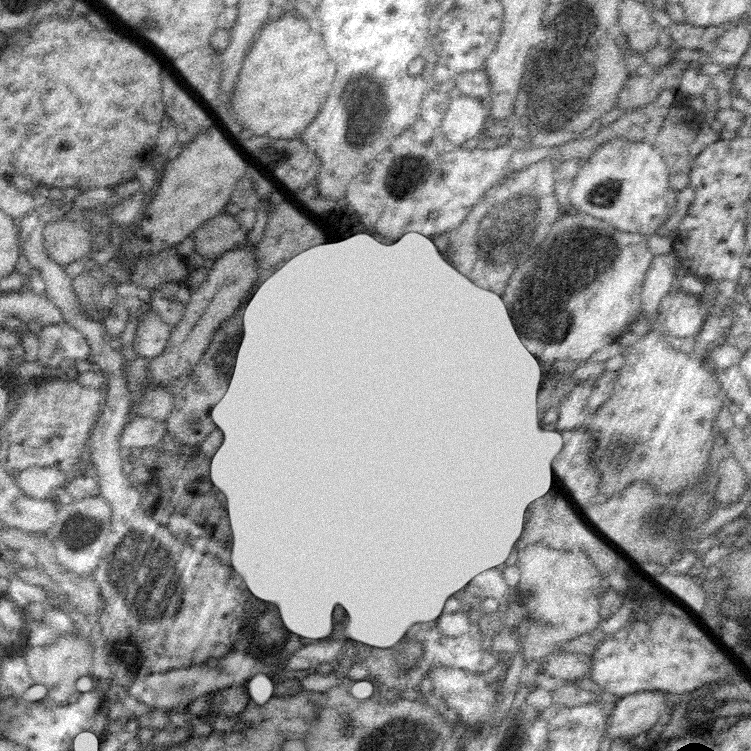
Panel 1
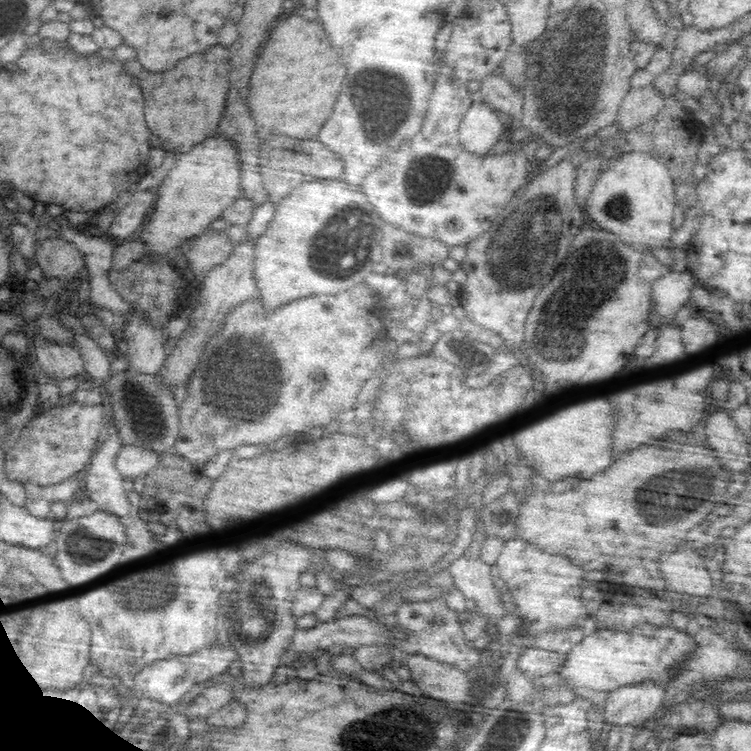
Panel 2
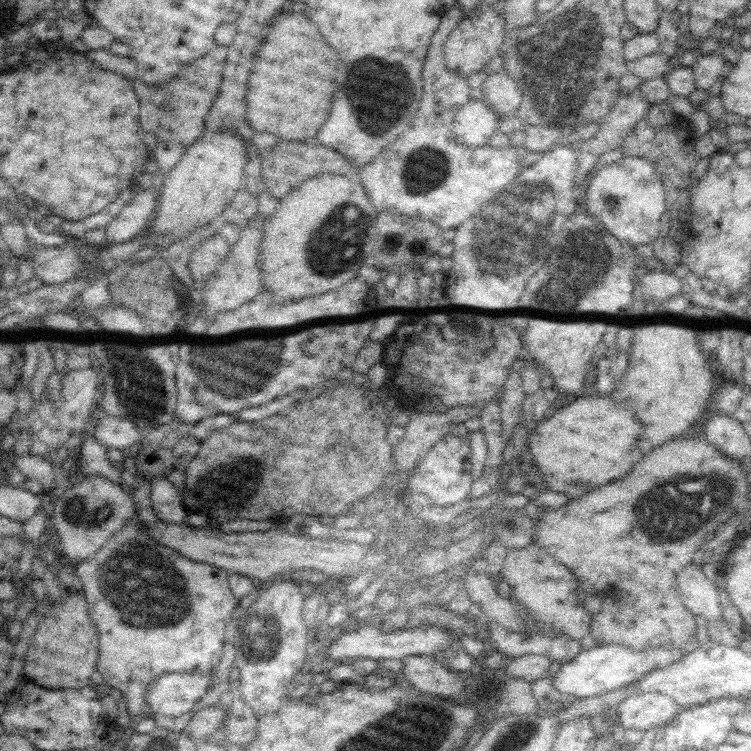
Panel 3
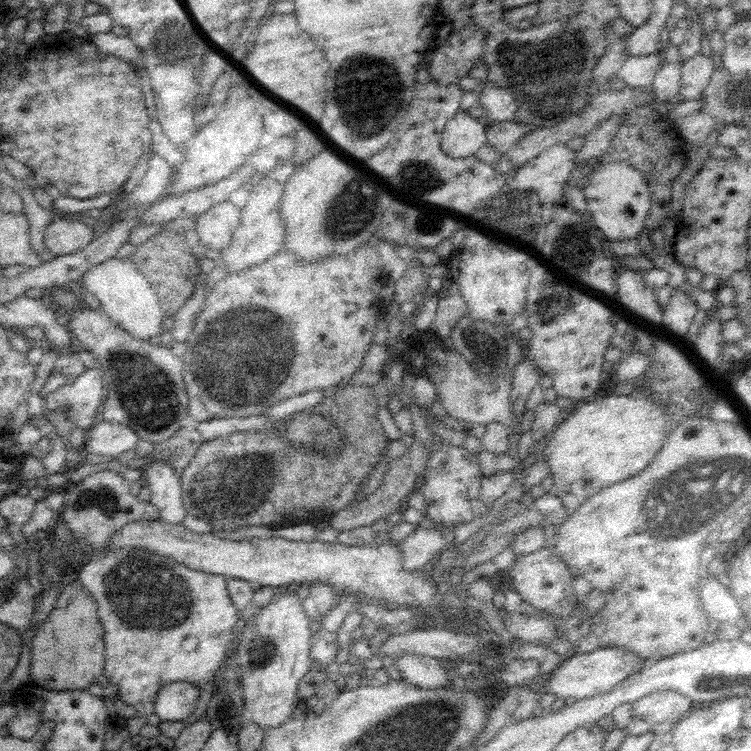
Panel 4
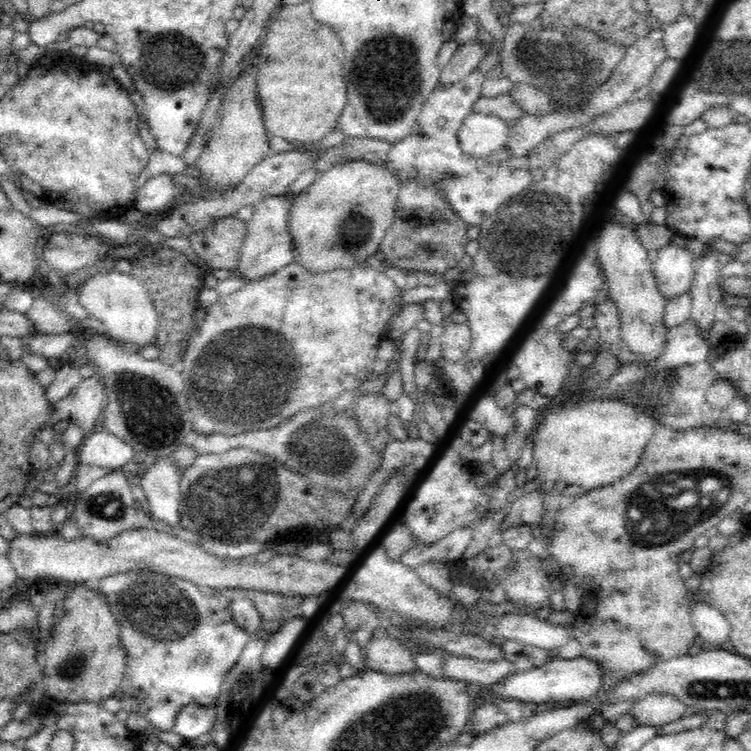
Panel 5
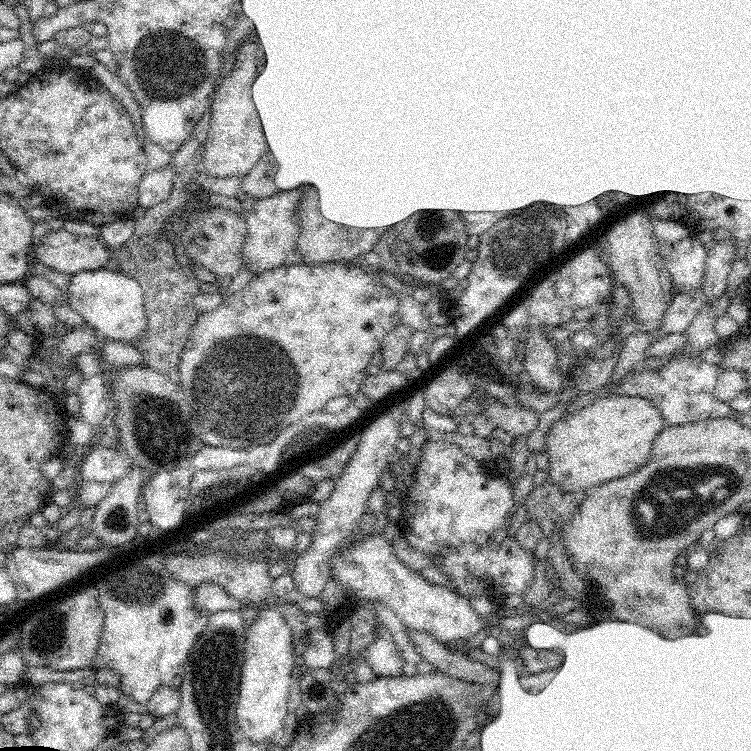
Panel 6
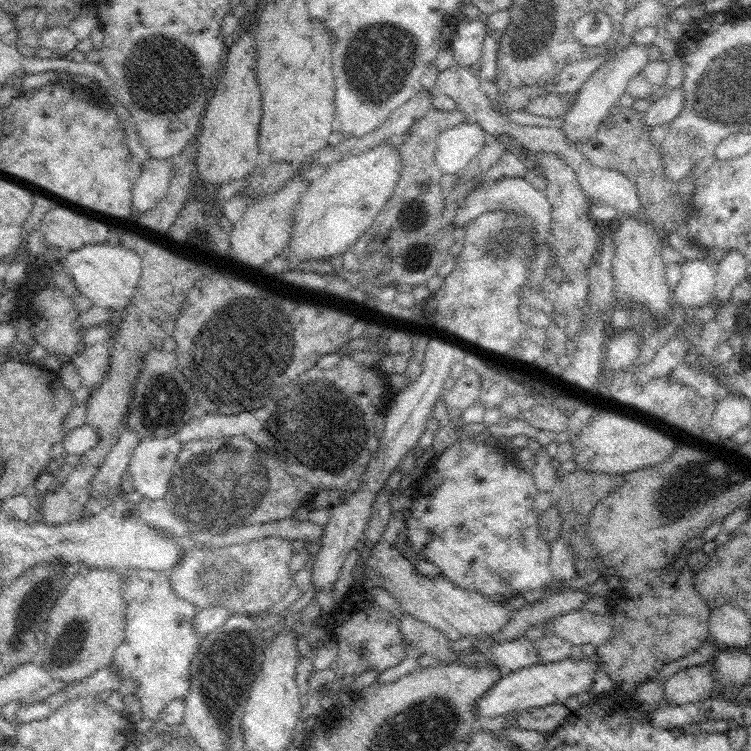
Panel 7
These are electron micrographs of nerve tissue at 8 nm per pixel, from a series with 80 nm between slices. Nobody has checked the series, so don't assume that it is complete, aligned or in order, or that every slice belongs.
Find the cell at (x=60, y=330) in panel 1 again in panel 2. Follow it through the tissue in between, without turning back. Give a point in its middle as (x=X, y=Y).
(x=60, y=361)

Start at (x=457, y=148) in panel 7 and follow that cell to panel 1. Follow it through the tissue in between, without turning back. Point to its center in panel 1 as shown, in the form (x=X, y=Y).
(x=466, y=117)

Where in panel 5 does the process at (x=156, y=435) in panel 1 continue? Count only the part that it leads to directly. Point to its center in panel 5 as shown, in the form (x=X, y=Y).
(x=102, y=450)

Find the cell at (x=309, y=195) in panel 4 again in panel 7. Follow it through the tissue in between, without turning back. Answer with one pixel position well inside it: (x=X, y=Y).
(x=346, y=198)

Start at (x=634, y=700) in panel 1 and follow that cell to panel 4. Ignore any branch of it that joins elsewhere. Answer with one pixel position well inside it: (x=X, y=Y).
(x=660, y=707)

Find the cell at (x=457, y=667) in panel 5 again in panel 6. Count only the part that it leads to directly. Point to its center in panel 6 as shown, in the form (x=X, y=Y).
(x=459, y=666)

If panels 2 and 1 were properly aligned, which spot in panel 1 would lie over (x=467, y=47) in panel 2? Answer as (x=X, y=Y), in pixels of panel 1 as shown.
(x=456, y=43)

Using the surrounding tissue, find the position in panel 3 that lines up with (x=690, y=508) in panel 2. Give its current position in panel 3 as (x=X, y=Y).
(x=696, y=519)

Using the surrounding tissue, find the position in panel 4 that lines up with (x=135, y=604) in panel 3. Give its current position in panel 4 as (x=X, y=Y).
(x=138, y=607)

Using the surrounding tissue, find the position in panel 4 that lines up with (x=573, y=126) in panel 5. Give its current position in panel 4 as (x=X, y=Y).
(x=545, y=129)

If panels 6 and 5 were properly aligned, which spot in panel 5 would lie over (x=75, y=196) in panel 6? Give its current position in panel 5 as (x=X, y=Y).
(x=78, y=195)

